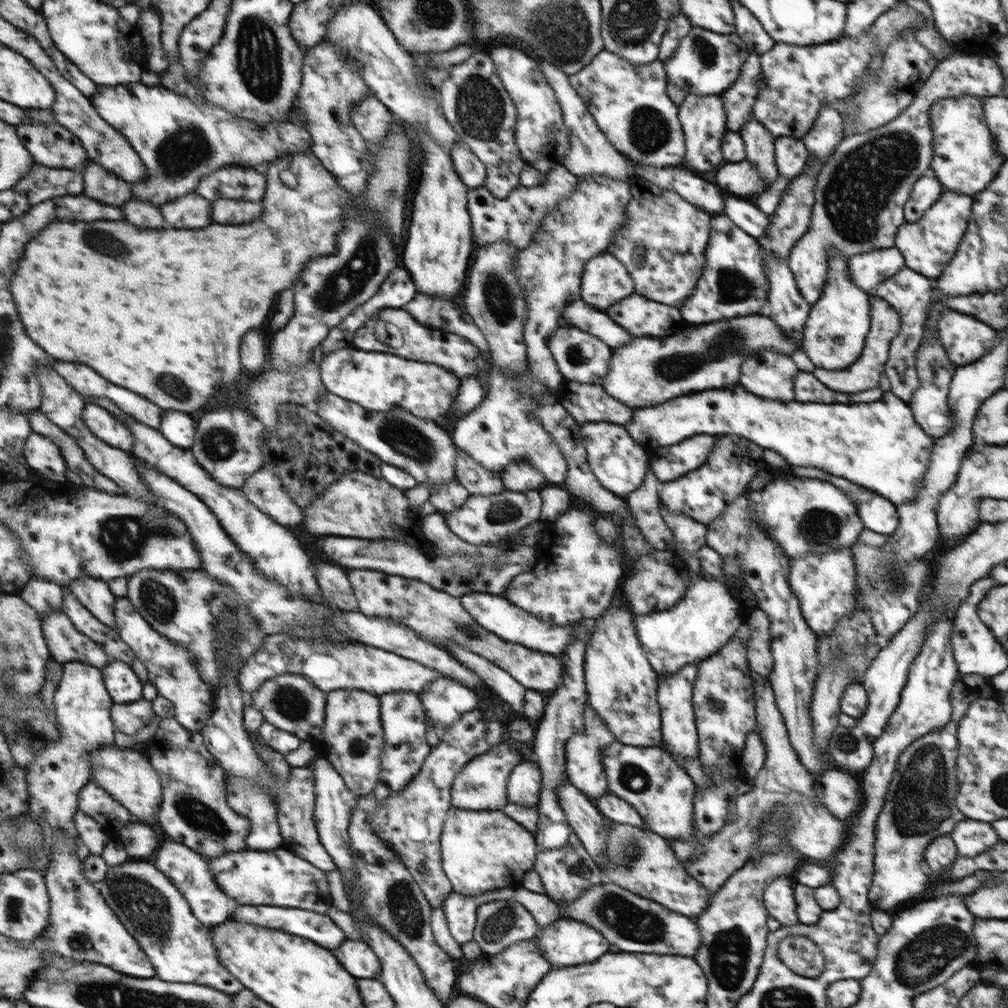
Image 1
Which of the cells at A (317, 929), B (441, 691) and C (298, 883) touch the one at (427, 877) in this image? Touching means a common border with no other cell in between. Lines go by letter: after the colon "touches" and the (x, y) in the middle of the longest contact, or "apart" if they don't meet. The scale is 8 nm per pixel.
A: apart
B: touches (457, 719)
C: apart

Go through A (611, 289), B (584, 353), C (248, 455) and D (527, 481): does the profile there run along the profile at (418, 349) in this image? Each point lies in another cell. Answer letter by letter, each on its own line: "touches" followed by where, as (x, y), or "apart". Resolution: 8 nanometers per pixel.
A: apart
B: apart
C: apart
D: apart

